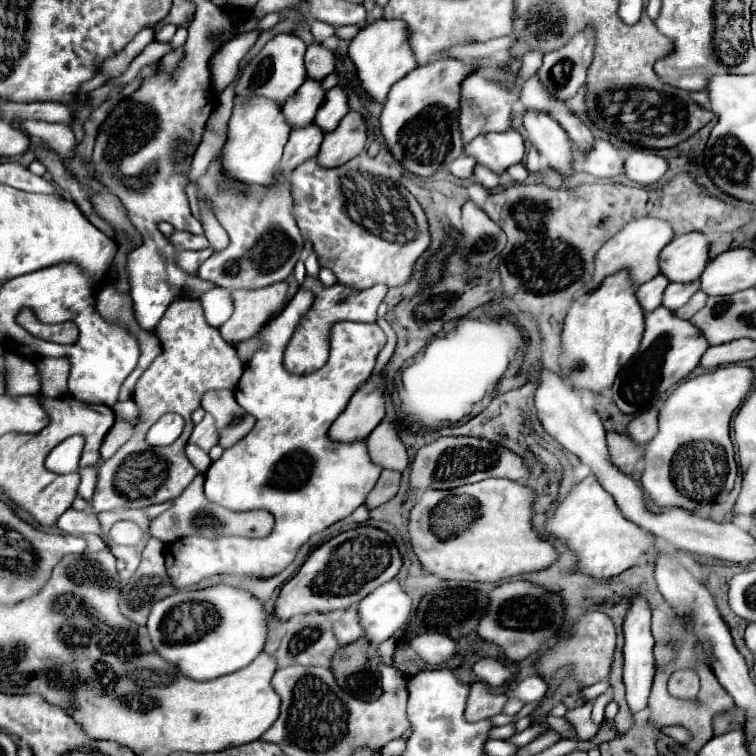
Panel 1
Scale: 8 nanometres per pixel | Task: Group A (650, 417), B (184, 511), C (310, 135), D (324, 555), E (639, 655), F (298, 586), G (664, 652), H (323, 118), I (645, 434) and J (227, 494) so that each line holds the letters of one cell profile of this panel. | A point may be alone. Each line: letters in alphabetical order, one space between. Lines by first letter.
A I
B
C
D F
E
G
H
J

